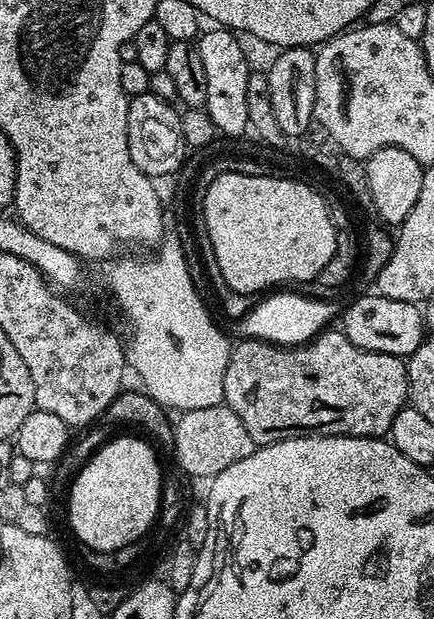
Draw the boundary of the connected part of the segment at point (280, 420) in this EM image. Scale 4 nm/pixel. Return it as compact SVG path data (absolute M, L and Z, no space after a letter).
M324 330L319 332L314 339L309 340L306 343L300 344L298 346L280 346L276 343L268 343L265 340L257 340L257 339L248 339L243 338L240 339L240 344L236 343L234 347L231 349L231 357L229 358L229 366L225 370L225 386L223 387L223 398L225 404L230 407L233 411L236 412L237 416L241 418L241 421L244 422L245 428L249 430L249 435L256 446L262 446L265 444L272 444L273 442L277 442L278 440L288 440L289 438L293 438L294 436L306 436L308 434L318 434L321 436L369 436L372 438L383 438L388 435L391 431L391 427L393 426L393 418L397 416L399 411L404 408L404 406L408 403L407 399L407 362L406 359L402 356L394 356L393 354L377 354L376 352L370 352L369 350L361 350L357 346L353 346L353 342L349 342L349 338L346 334L341 330L335 330L335 332L331 332L332 330Z

